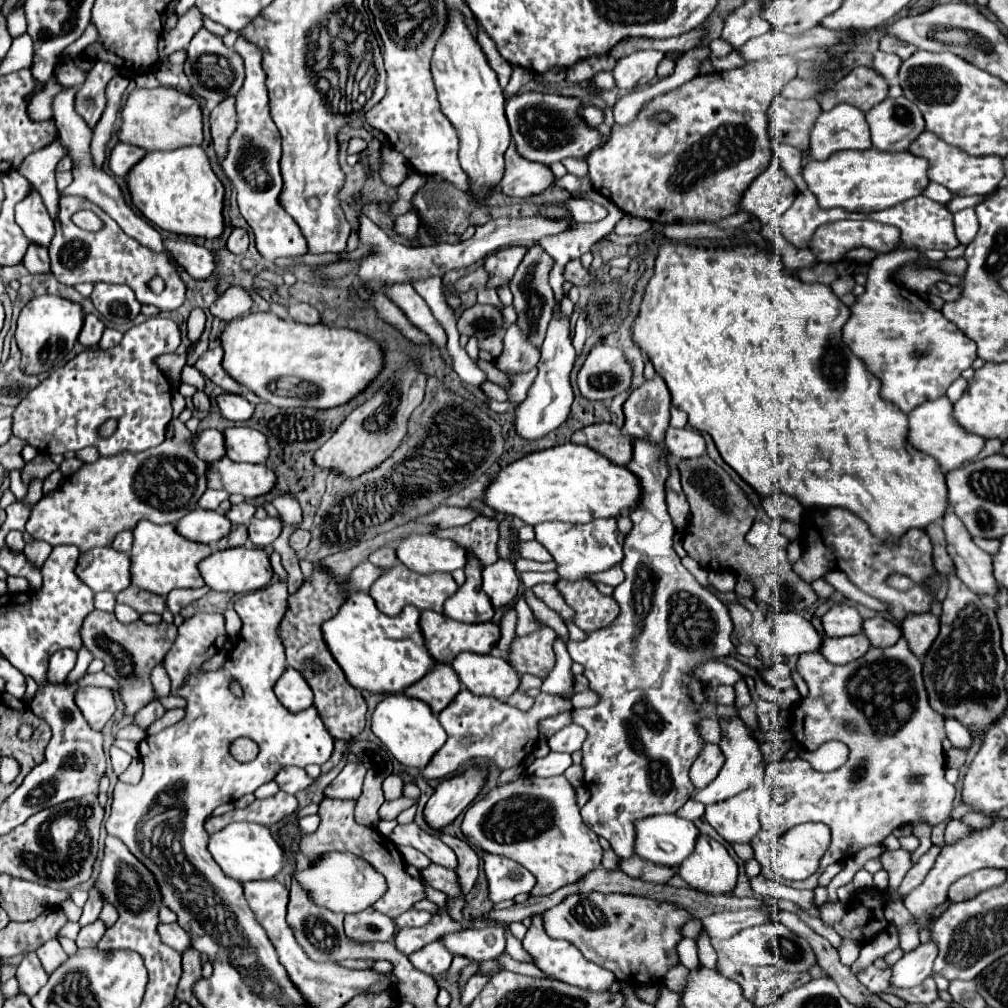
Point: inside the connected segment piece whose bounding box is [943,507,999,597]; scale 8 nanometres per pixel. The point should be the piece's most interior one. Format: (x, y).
(973, 565)

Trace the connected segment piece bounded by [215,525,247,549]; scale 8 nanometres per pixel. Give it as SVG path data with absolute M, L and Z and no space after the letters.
M239 525L227 537L219 539L215 543L215 547L217 549L227 549L227 547L237 547L237 545L245 545L245 543L247 543L247 527L245 525Z

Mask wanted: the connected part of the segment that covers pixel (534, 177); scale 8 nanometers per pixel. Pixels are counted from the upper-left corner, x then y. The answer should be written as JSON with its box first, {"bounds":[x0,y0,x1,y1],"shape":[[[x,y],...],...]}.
{"bounds":[499,142,553,198],"shape":[[[513,142],[505,152],[504,160],[505,172],[499,187],[507,195],[515,195],[520,198],[537,195],[553,179],[553,173],[551,173],[551,169],[547,169],[547,165],[541,165],[541,163],[521,157]]]}

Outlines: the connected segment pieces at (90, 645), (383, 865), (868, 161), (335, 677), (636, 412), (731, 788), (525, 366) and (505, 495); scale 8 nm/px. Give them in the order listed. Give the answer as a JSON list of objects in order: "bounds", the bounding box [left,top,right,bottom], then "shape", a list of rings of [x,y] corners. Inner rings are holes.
[{"bounds":[81,609,177,717],"shape":[[[97,609],[85,617],[81,627],[83,645],[91,651],[93,657],[105,663],[105,673],[109,673],[113,679],[119,681],[121,697],[123,701],[129,701],[129,705],[125,705],[125,717],[135,715],[151,699],[155,699],[155,689],[151,685],[151,669],[165,657],[175,637],[177,637],[177,627],[173,623],[169,625],[161,621],[159,625],[147,625],[143,621],[135,621],[135,623],[123,625],[115,619],[113,613],[105,613]],[[133,701],[139,701],[141,705],[133,705]]]},{"bounds":[297,799,425,920],"shape":[[[323,799],[321,801],[321,805],[319,805],[321,825],[315,833],[301,837],[301,855],[297,857],[297,867],[303,869],[315,859],[315,855],[323,855],[329,851],[347,851],[347,853],[353,853],[353,855],[365,859],[387,881],[387,893],[377,900],[372,907],[394,920],[401,913],[409,911],[415,901],[425,899],[423,885],[417,879],[407,877],[405,861],[401,859],[397,847],[389,839],[385,839],[377,829],[363,827],[363,825],[355,823],[353,807],[355,807],[355,801],[337,801],[337,799]]]},{"bounds":[803,149,929,213],"shape":[[[867,149],[867,151],[837,151],[827,161],[813,161],[811,159],[803,167],[803,177],[807,181],[809,191],[817,197],[817,201],[819,201],[819,205],[823,209],[843,207],[847,211],[871,213],[871,211],[883,211],[887,207],[903,203],[903,201],[907,201],[911,197],[917,197],[929,183],[925,169],[927,169],[927,161],[911,155],[909,151],[903,151],[903,153],[879,153],[877,149]]]},{"bounds":[281,567,367,739],"shape":[[[315,567],[309,581],[305,581],[303,587],[289,597],[289,611],[281,625],[281,637],[287,649],[287,663],[293,669],[301,671],[303,677],[307,679],[315,695],[313,705],[319,711],[319,717],[329,729],[333,739],[357,737],[365,727],[365,713],[367,713],[367,703],[361,691],[357,691],[347,683],[347,679],[343,677],[343,671],[339,669],[339,665],[335,665],[335,659],[331,657],[321,637],[321,623],[337,613],[345,595],[347,593],[341,591],[339,579],[333,579],[321,567]],[[335,731],[341,735],[335,735]]]},{"bounds":[623,375,671,441],"shape":[[[655,375],[635,389],[623,405],[625,425],[623,431],[629,437],[643,441],[663,441],[665,429],[669,427],[671,395],[665,381]]]},{"bounds":[693,719,767,805],"shape":[[[737,719],[737,721],[723,723],[721,729],[723,729],[723,741],[719,745],[721,745],[721,751],[725,755],[725,765],[719,771],[719,775],[715,777],[715,781],[711,781],[705,789],[693,793],[693,799],[701,801],[703,805],[713,805],[715,801],[727,801],[727,797],[733,797],[735,793],[739,793],[743,789],[751,789],[751,787],[761,785],[763,777],[765,777],[765,765],[767,763],[763,759],[759,743],[751,737],[751,733],[743,725],[743,721]]]},{"bounds":[495,325,539,373],"shape":[[[511,325],[503,337],[505,349],[499,359],[495,359],[495,367],[501,371],[513,371],[513,373],[523,373],[533,369],[539,363],[539,349],[519,333],[519,325]]]},{"bounds":[485,443,641,525],"shape":[[[565,443],[531,453],[501,469],[485,491],[485,503],[527,525],[543,521],[587,523],[593,519],[617,519],[627,515],[639,505],[641,493],[639,479],[625,467],[607,461],[607,457],[585,445]]]}]

